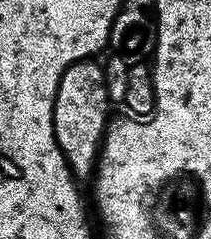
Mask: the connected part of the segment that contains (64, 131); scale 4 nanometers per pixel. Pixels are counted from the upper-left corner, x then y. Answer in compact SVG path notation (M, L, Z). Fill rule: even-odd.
M88 59L73 63L61 75L61 83L57 87L57 99L53 103L53 131L65 159L69 163L71 172L76 178L90 178L95 172L95 162L99 159L99 148L103 146L103 133L107 130L109 114L107 109L112 108L111 96L107 94L107 74L102 64L98 65L98 60Z

